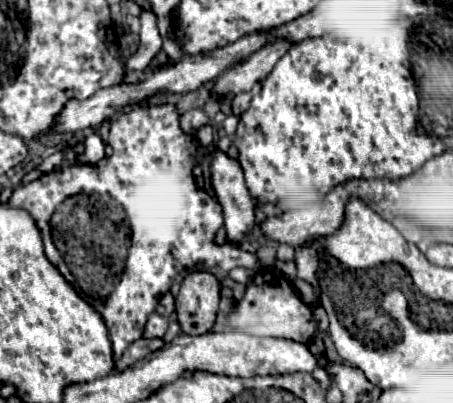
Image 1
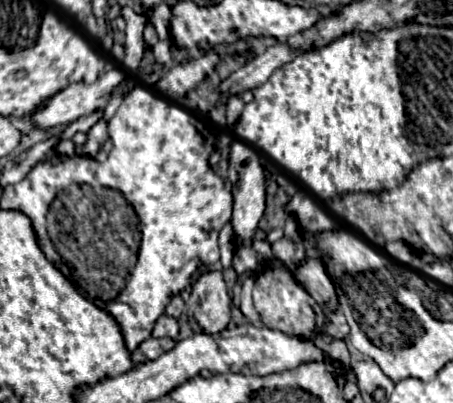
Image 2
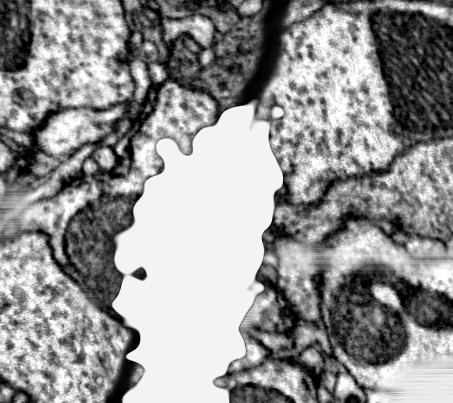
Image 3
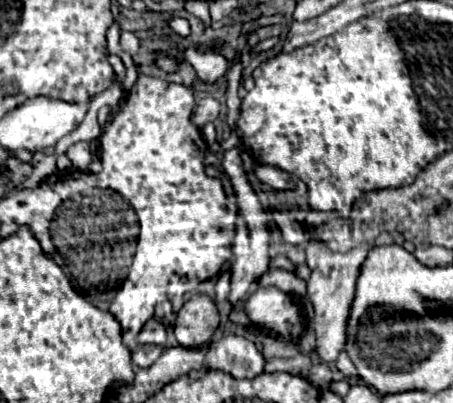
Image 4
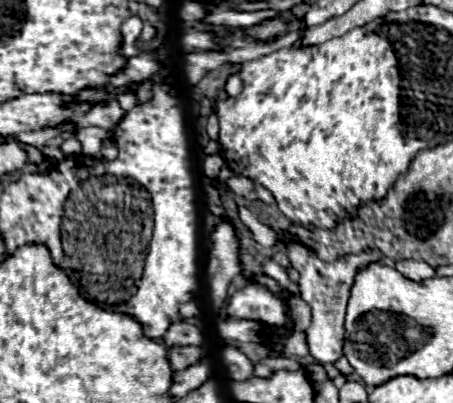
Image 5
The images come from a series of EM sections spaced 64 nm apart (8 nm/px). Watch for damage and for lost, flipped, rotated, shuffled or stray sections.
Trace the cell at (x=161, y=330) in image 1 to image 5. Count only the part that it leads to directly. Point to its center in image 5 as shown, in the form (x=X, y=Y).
(x=184, y=333)

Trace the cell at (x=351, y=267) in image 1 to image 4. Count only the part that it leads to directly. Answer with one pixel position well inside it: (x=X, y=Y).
(x=413, y=327)

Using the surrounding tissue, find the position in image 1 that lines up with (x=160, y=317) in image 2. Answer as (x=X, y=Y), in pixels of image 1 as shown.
(x=150, y=319)

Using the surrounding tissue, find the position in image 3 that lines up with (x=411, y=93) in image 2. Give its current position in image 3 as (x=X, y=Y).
(x=395, y=75)

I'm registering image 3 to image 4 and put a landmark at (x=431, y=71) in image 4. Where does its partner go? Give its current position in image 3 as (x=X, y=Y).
(x=405, y=64)

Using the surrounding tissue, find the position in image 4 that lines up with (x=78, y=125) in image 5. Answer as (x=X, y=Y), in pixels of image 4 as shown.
(x=66, y=139)

